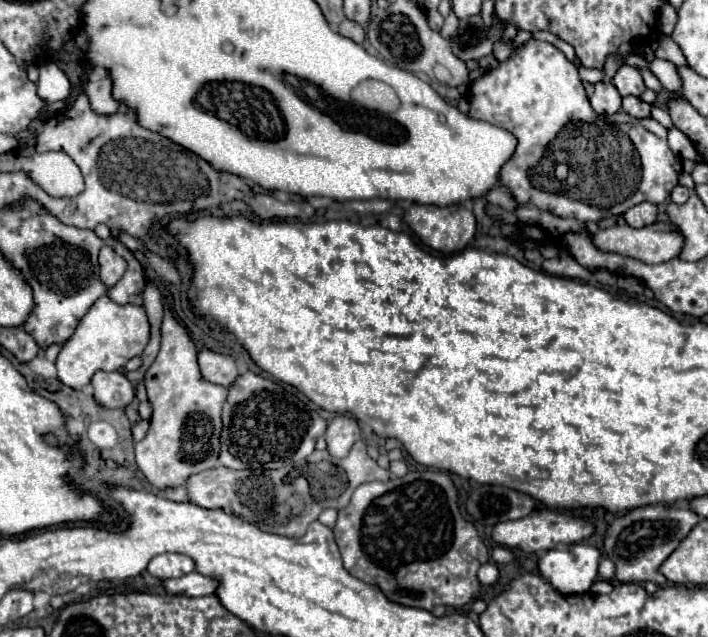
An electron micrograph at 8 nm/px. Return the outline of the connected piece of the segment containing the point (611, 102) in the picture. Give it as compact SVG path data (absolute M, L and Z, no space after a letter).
M598 82L594 94L590 96L590 104L596 110L596 114L616 114L620 110L620 102L622 96L618 94L612 82Z

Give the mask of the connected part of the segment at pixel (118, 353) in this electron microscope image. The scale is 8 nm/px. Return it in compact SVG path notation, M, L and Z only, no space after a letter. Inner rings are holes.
M102 296L80 320L70 340L66 340L66 344L62 346L56 358L58 378L62 384L78 390L86 386L92 380L94 372L98 370L110 372L110 370L124 368L124 364L130 358L142 354L148 342L150 342L150 322L148 322L144 306L136 306L136 304L122 306L110 300L108 296Z

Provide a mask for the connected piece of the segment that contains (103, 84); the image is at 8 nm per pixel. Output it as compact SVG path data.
M108 76L104 78L92 78L86 88L84 88L84 94L88 96L90 100L90 106L92 110L98 114L98 116L108 116L108 114L114 114L118 108L120 108L120 102L116 102L112 96L110 96L110 88L112 88L112 82Z

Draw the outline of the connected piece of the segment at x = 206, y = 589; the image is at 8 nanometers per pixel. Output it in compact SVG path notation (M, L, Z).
M190 572L180 578L164 580L162 586L168 594L182 594L182 596L194 596L194 598L214 594L214 590L216 590L216 582L198 572Z

